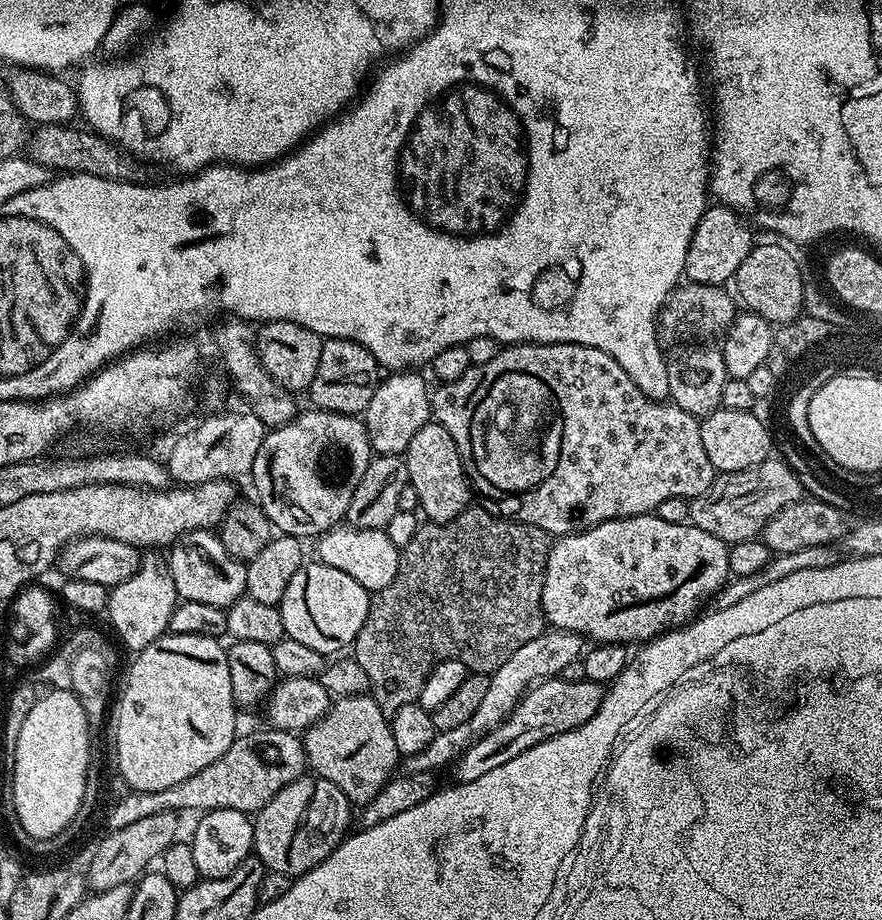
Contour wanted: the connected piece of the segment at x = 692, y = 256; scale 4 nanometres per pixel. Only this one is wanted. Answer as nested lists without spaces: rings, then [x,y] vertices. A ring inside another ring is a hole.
[[[716,202],[705,208],[694,230],[694,238],[690,238],[690,250],[686,250],[684,276],[693,284],[727,285],[727,280],[729,283],[735,277],[738,266],[742,266],[746,254],[750,254],[754,246],[751,231],[749,221],[725,204]]]

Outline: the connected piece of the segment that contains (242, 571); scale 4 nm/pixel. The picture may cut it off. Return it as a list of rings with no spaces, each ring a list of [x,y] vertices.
[[[196,528],[193,532],[184,532],[171,545],[167,553],[168,573],[174,578],[176,594],[180,600],[203,602],[205,606],[218,606],[225,610],[246,595],[247,563],[230,554],[222,546],[219,535],[206,528]]]

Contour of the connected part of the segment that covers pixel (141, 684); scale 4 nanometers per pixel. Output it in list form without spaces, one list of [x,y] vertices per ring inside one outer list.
[[[165,634],[135,653],[131,659],[132,665],[124,676],[120,701],[110,712],[115,733],[114,768],[133,792],[166,790],[166,786],[178,786],[178,782],[186,782],[190,774],[206,770],[210,762],[218,762],[218,758],[222,758],[222,754],[226,754],[236,740],[238,705],[230,690],[228,654],[225,645],[214,636]]]

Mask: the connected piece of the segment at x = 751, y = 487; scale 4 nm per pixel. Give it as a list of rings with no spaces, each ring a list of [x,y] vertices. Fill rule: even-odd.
[[[769,458],[750,470],[719,473],[712,487],[689,503],[688,519],[698,530],[706,530],[706,534],[714,534],[714,538],[731,546],[757,539],[774,514],[801,498],[800,479],[794,470],[779,458]]]

